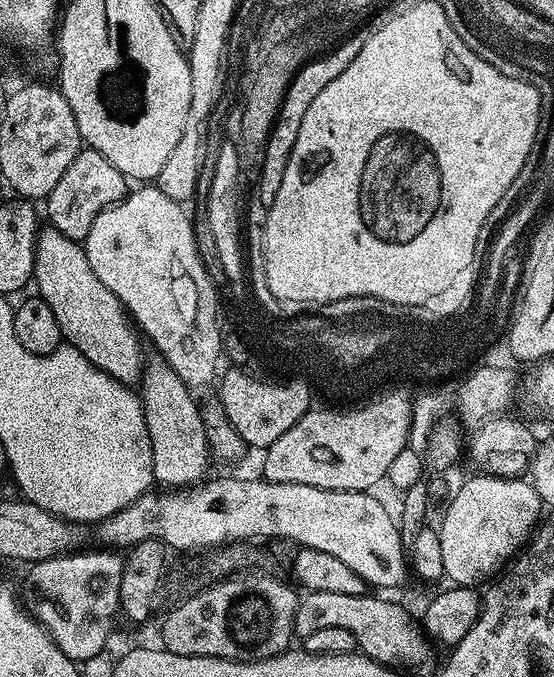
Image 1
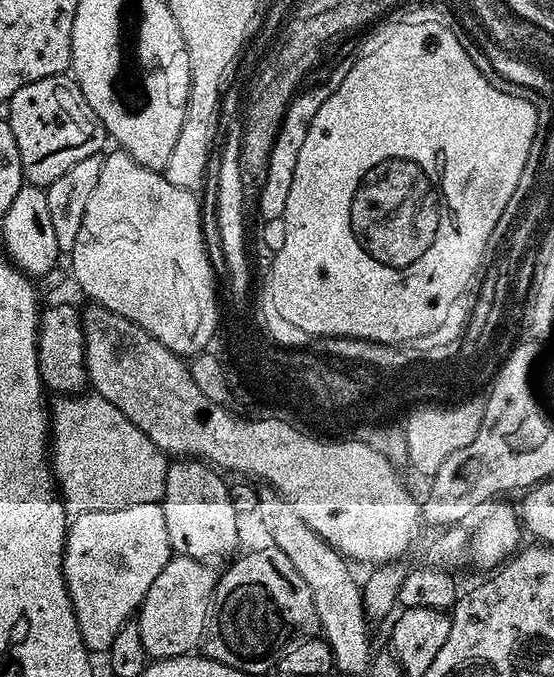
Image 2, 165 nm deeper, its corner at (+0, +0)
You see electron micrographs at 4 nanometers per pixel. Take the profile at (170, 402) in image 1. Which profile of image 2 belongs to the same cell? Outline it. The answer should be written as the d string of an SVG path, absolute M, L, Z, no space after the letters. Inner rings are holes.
M176 458L169 463L164 499L160 501L160 505L166 516L166 534L170 534L170 546L175 555L216 562L219 556L231 557L239 549L236 510L231 502L229 485L224 484L223 478L225 479L213 465L205 464L203 460Z

